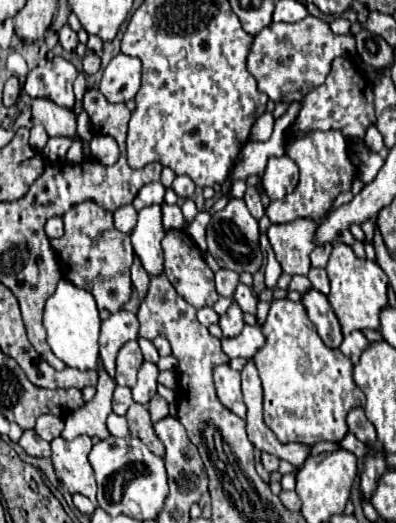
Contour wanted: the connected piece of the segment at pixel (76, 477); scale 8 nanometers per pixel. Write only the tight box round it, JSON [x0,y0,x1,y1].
[52,436,98,507]

